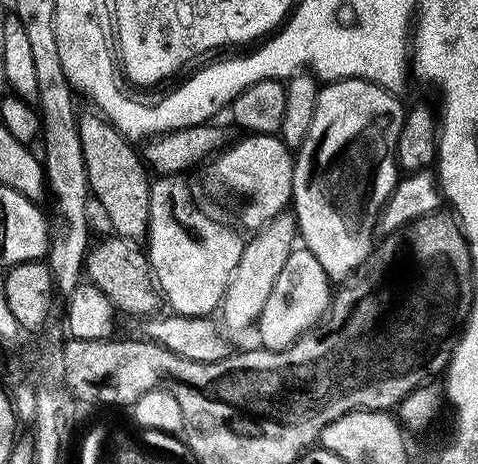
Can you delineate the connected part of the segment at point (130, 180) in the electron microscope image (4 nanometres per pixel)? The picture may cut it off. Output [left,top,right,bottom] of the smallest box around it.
[76,108,150,239]

